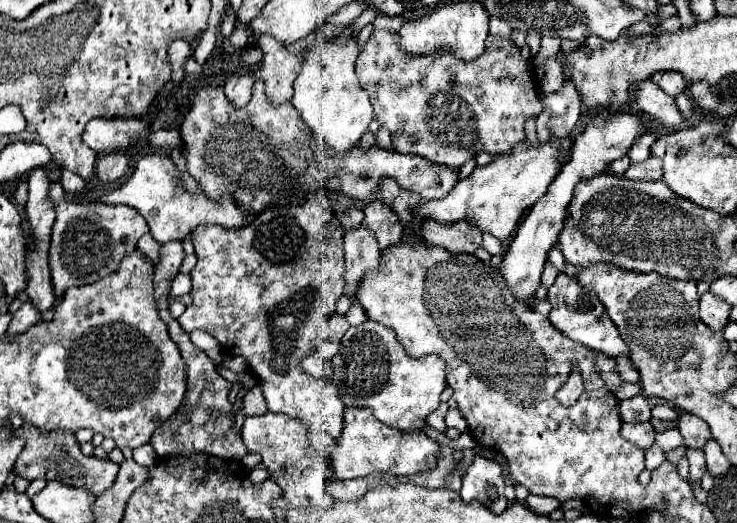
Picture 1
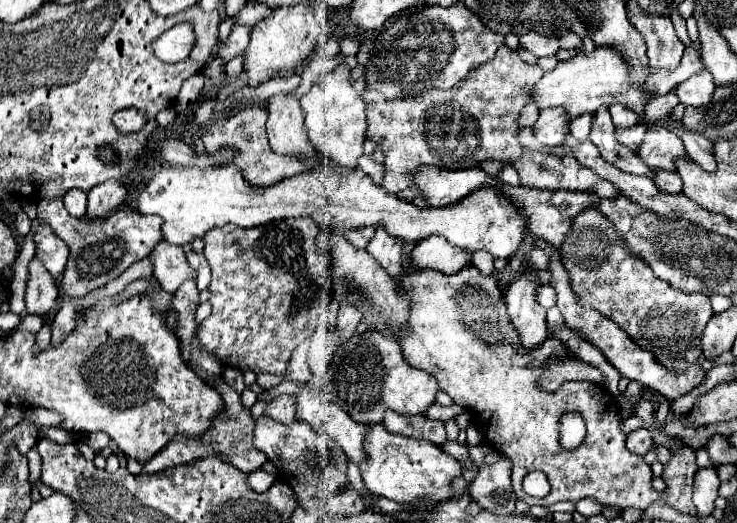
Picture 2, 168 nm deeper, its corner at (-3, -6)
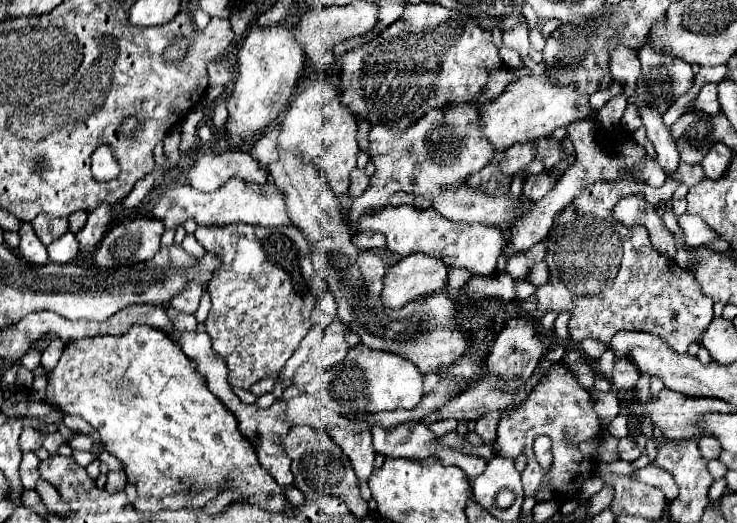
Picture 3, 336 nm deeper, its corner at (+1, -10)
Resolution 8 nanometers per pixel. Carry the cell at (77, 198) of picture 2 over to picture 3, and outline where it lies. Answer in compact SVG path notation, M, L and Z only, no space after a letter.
M74 211L74 213L70 213L68 221L70 221L70 231L72 231L72 233L78 233L78 231L84 227L86 215L88 215L86 211Z

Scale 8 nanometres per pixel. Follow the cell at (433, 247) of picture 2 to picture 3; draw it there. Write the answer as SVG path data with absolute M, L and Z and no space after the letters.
M414 253L400 259L388 269L382 289L382 301L388 307L404 307L404 303L432 295L444 289L448 265L426 253Z

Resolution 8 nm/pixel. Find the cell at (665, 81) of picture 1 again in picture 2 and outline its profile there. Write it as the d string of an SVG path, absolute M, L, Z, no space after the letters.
M700 71L692 75L688 81L680 83L676 87L676 95L680 97L682 105L692 105L692 107L702 107L704 103L710 103L712 93L716 85L712 81L712 75L708 71Z

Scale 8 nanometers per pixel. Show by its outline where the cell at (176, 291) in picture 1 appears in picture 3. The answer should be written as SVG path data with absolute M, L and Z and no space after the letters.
M186 235L186 237L184 237L182 247L184 247L184 251L188 251L190 255L194 255L196 259L202 259L202 257L204 257L204 253L206 253L206 251L204 251L204 247L202 247L202 245L192 237L192 235Z

